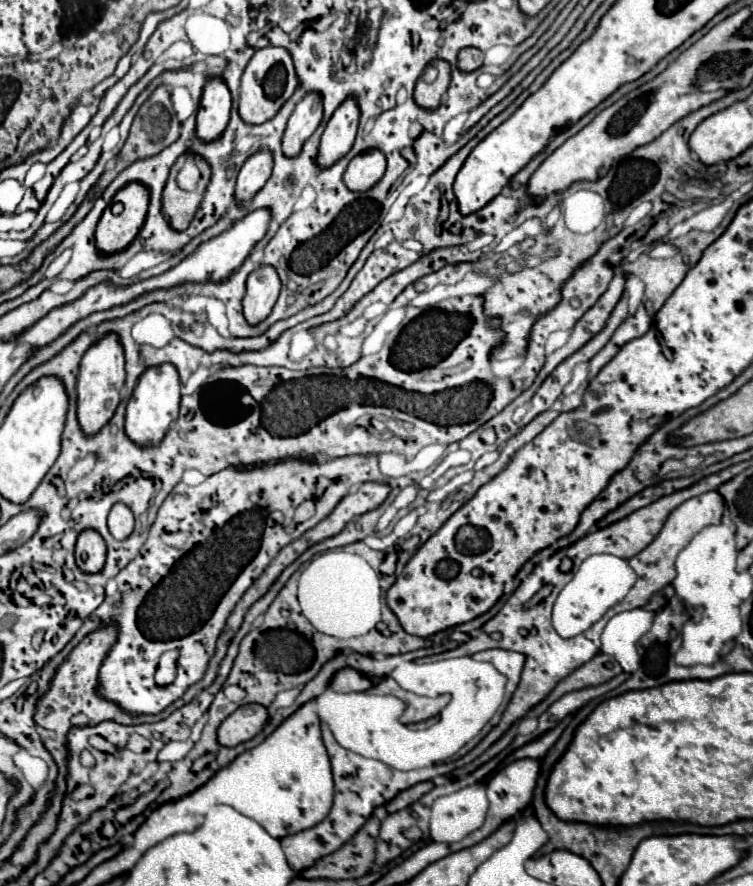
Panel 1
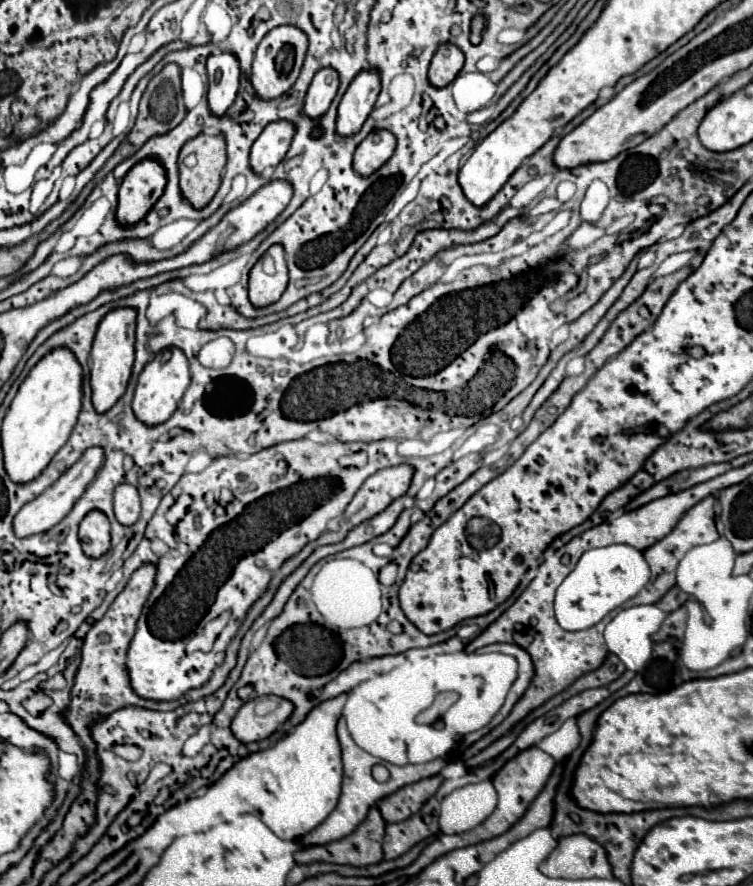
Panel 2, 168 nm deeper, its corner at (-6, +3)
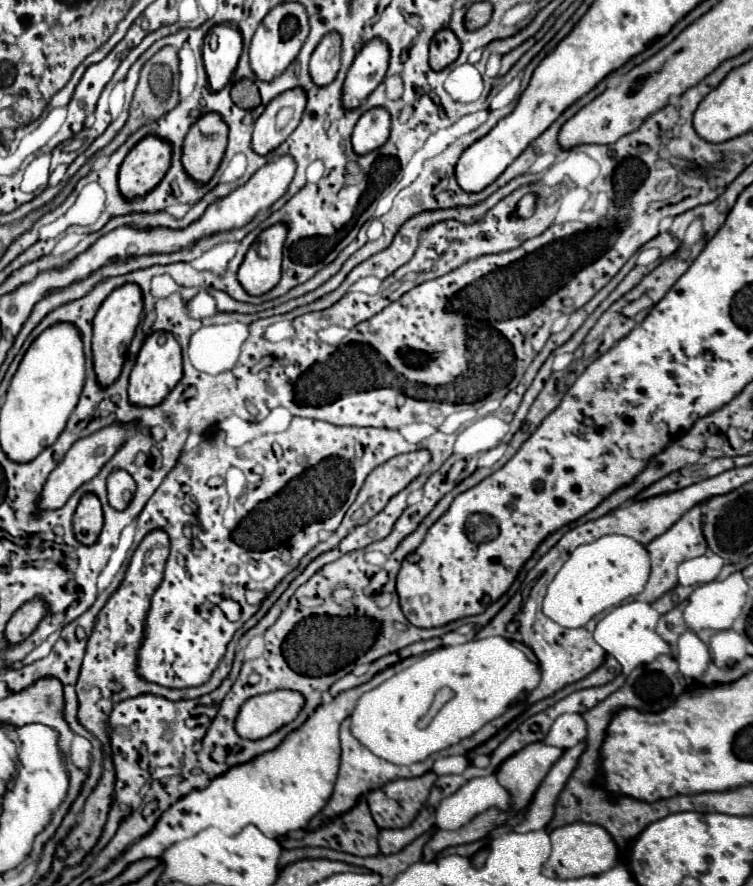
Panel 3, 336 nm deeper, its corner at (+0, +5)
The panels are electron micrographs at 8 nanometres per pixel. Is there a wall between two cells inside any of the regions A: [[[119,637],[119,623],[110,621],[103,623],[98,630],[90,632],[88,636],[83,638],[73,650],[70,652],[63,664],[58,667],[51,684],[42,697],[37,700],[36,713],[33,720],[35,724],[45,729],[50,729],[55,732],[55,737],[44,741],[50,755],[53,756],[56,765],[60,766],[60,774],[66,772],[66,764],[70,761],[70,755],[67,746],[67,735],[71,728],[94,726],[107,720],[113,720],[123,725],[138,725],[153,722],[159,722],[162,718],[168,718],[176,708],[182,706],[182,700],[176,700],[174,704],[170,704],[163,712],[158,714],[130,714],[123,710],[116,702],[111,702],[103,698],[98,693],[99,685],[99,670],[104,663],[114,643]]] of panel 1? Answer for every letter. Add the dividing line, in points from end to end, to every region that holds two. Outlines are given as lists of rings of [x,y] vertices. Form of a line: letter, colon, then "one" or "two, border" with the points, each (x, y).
A: one

